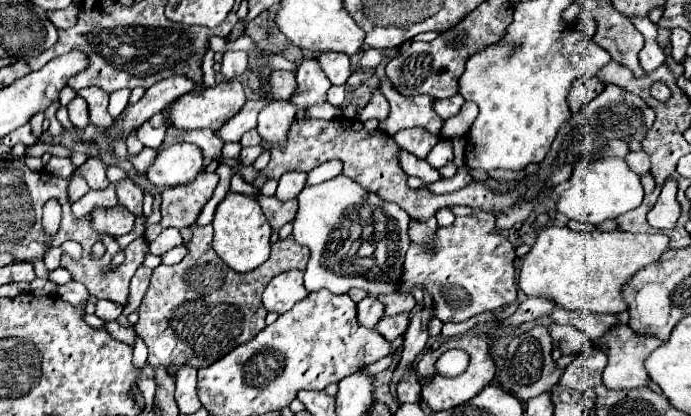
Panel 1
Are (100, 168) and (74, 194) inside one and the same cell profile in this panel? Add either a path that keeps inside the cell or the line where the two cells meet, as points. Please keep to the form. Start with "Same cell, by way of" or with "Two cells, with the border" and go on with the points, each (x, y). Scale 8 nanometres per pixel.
Two cells, with the border (72, 177), (83, 176), (91, 189)

